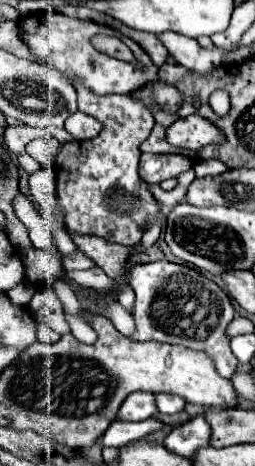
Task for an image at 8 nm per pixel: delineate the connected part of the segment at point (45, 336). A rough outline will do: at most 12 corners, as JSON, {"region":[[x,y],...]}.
{"region":[[37,323],[37,335],[43,343],[55,343],[61,337],[57,331]]}

